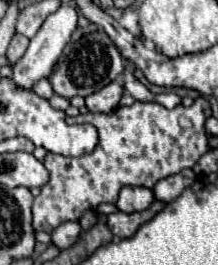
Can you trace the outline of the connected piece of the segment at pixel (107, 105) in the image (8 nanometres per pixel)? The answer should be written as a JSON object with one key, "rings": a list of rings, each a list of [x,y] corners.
{"rings":[[[114,81],[114,83],[106,85],[104,89],[96,91],[94,95],[88,95],[86,97],[86,107],[92,113],[110,113],[110,111],[114,111],[114,107],[118,107],[122,93],[124,93],[122,83]]]}

